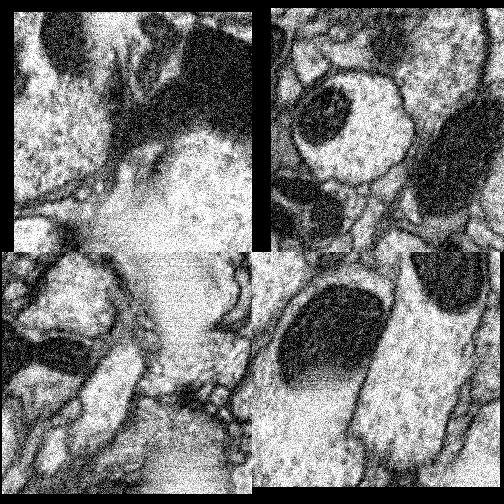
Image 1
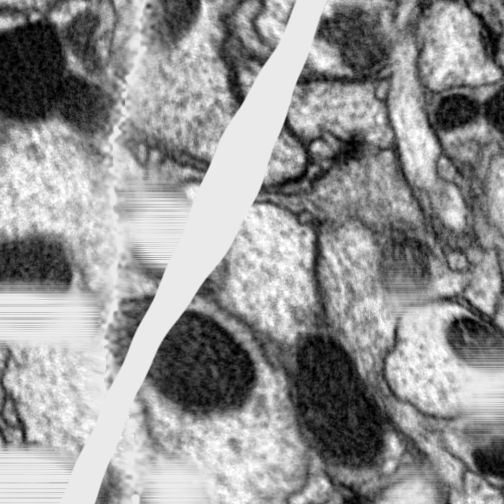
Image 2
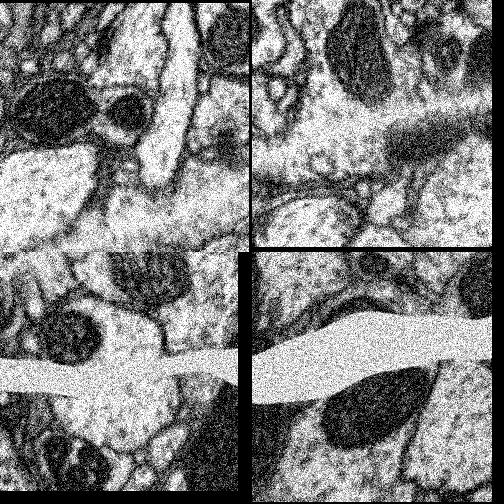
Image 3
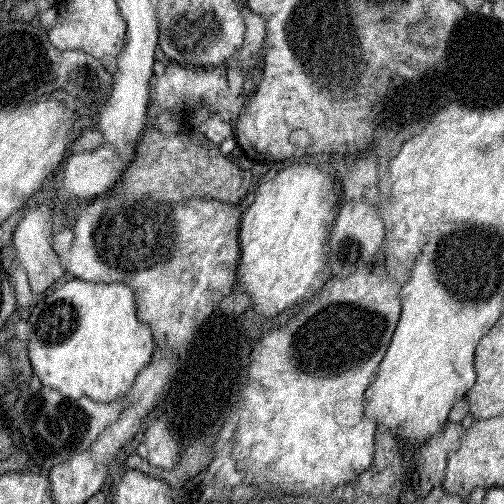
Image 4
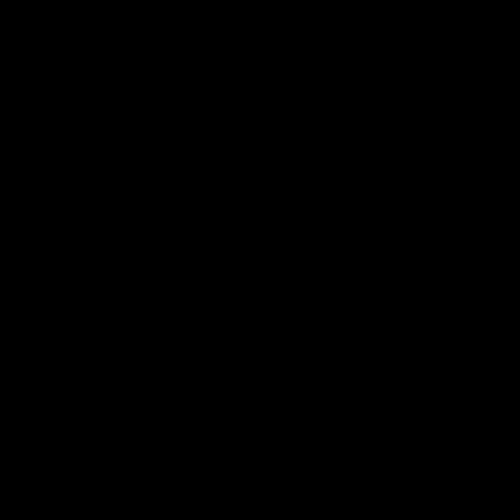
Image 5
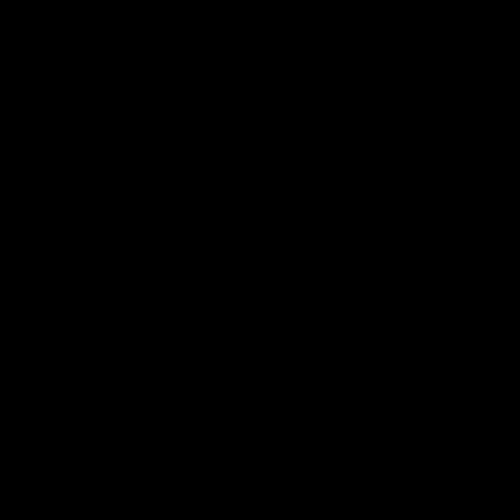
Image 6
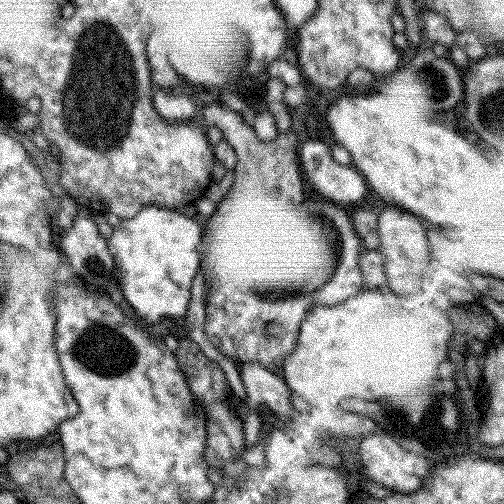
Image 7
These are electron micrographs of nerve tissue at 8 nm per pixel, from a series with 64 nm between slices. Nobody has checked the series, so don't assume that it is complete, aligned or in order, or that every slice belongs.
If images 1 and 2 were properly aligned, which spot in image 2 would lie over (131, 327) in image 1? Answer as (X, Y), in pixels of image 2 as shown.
(403, 75)

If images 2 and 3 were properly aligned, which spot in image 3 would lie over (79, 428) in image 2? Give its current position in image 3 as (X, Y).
(444, 462)

